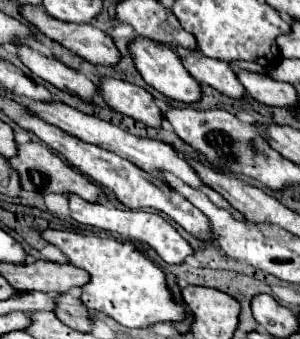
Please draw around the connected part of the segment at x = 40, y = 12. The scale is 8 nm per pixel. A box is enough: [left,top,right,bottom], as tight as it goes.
[22,5,122,67]

